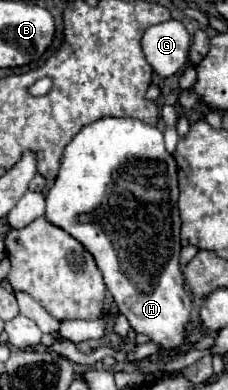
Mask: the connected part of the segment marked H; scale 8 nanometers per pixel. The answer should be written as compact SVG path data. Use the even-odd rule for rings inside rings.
M101 118L89 126L85 126L65 148L63 152L63 160L61 160L61 170L55 178L55 184L53 188L49 190L47 194L47 210L45 210L45 216L49 218L49 222L53 222L55 226L63 228L65 232L69 232L73 238L77 238L95 258L103 278L105 278L105 284L109 288L109 292L113 294L113 300L117 302L117 308L119 312L129 320L131 328L139 334L145 334L149 336L149 340L153 344L159 346L159 352L161 356L167 356L167 354L175 354L183 342L185 342L185 326L189 322L189 314L191 314L191 298L189 294L185 292L185 282L183 282L183 272L179 268L179 252L181 252L181 244L179 244L179 228L181 228L181 218L179 218L179 208L177 208L177 198L179 198L179 184L177 184L177 164L175 164L175 158L165 150L165 144L163 144L163 134L155 128L155 126L147 126L143 124L141 120L135 120L135 118ZM127 178L125 182L133 182L131 184L137 184L137 190L139 190L139 196L133 198L133 190L131 192L123 192L119 194L119 190L115 190L117 182Z

